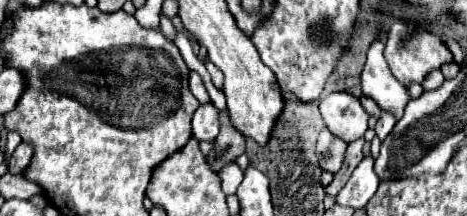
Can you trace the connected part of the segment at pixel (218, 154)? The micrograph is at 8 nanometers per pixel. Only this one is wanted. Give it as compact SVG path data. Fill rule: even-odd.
M228 110L220 112L220 122L222 122L222 130L214 140L214 150L206 154L206 162L212 166L214 172L220 172L226 164L236 162L236 158L244 154L244 136L240 136L238 130L230 126Z

